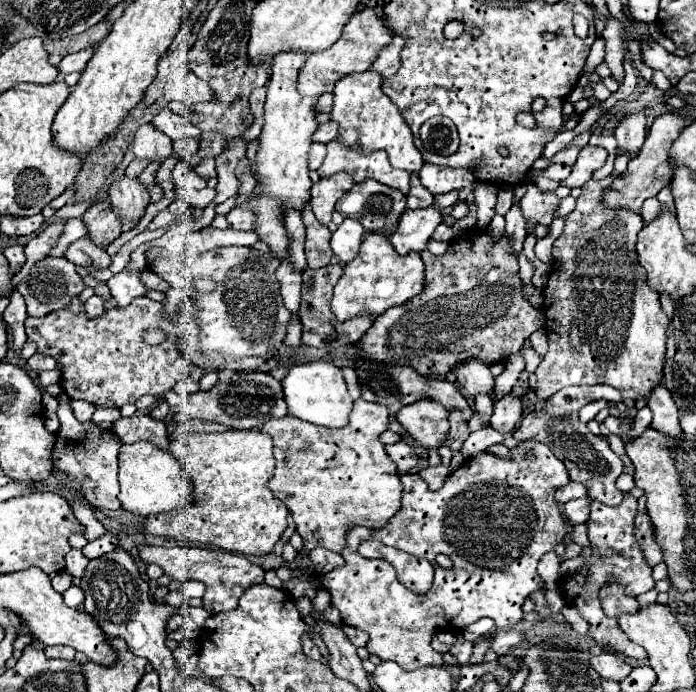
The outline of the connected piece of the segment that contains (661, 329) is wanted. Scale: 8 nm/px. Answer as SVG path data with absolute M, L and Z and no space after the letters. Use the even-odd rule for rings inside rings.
M617 156L615 170L605 180L589 180L581 186L581 194L577 198L575 210L565 216L563 234L553 242L553 270L549 274L549 282L543 290L545 302L545 324L547 324L547 340L549 350L543 356L541 364L535 370L535 394L539 400L549 400L555 392L565 386L575 384L607 384L615 390L633 392L633 398L647 398L649 392L659 386L663 378L663 364L665 364L665 342L667 342L667 326L669 318L661 310L659 296L649 290L645 282L645 270L637 262L637 234L643 228L643 218L637 212L629 210L609 210L601 204L601 196L607 186L627 170L627 156ZM571 324L579 324L581 334L581 348L573 348L569 344Z

